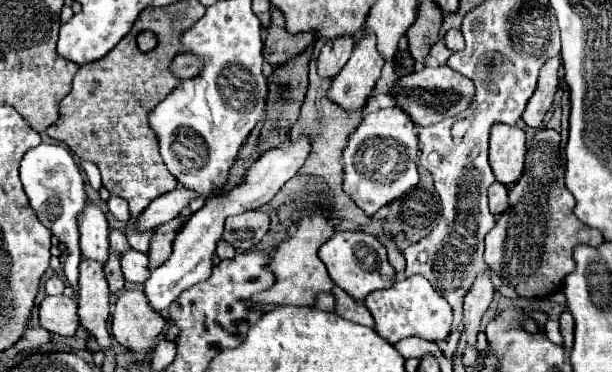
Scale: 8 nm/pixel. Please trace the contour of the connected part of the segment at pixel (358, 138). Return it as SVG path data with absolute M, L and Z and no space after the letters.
M395 106L367 114L363 124L351 134L351 140L343 152L343 190L367 216L373 216L379 208L417 186L417 156L419 140L415 134L415 124L407 112Z

